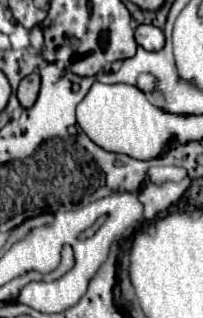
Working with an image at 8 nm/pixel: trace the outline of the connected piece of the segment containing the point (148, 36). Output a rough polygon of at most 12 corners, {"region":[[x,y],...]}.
{"region":[[139,25],[135,41],[147,51],[165,45],[163,31],[155,25]]}

